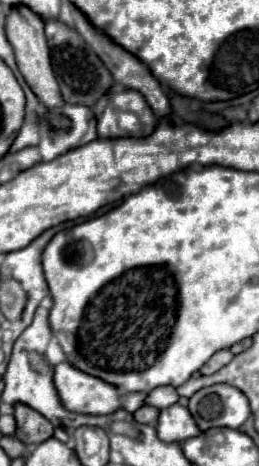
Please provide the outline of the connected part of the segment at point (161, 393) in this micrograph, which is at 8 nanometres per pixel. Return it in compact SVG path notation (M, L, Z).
M160 386L160 388L154 388L154 390L146 396L144 404L162 410L162 408L168 408L168 406L172 406L172 404L176 404L176 402L187 406L188 401L189 399L186 397L180 397L178 401L178 394L176 394L176 390L174 390L172 386Z

